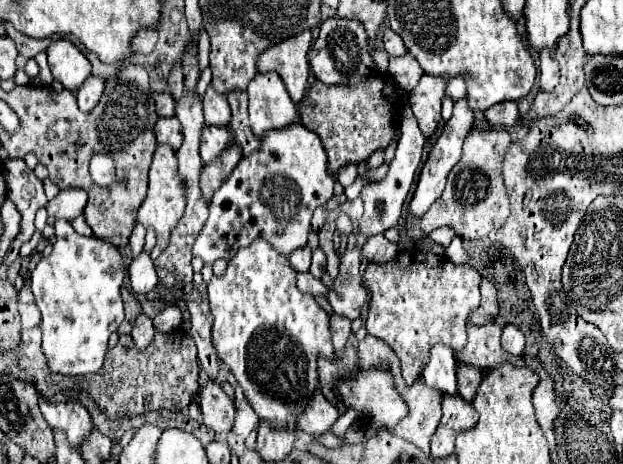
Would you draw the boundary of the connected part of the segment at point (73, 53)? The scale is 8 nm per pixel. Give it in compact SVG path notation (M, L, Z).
M54 40L46 52L52 76L72 92L78 90L92 72L88 58L70 40Z

